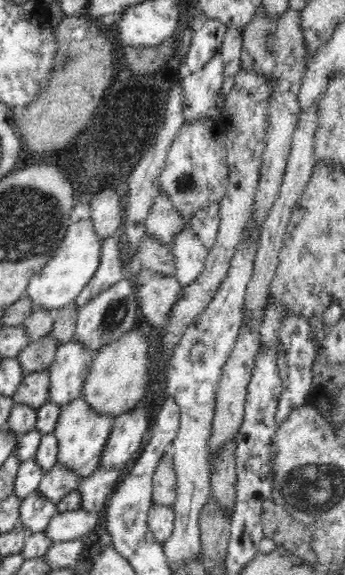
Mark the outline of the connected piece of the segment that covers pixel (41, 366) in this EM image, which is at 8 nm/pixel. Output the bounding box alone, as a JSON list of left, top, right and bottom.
[17,334,59,373]

